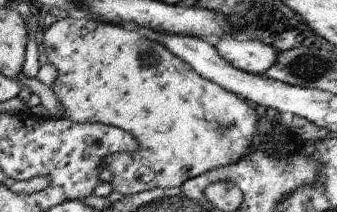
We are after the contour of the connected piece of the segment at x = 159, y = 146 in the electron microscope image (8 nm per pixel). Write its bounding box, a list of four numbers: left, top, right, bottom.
[41,16,258,195]

